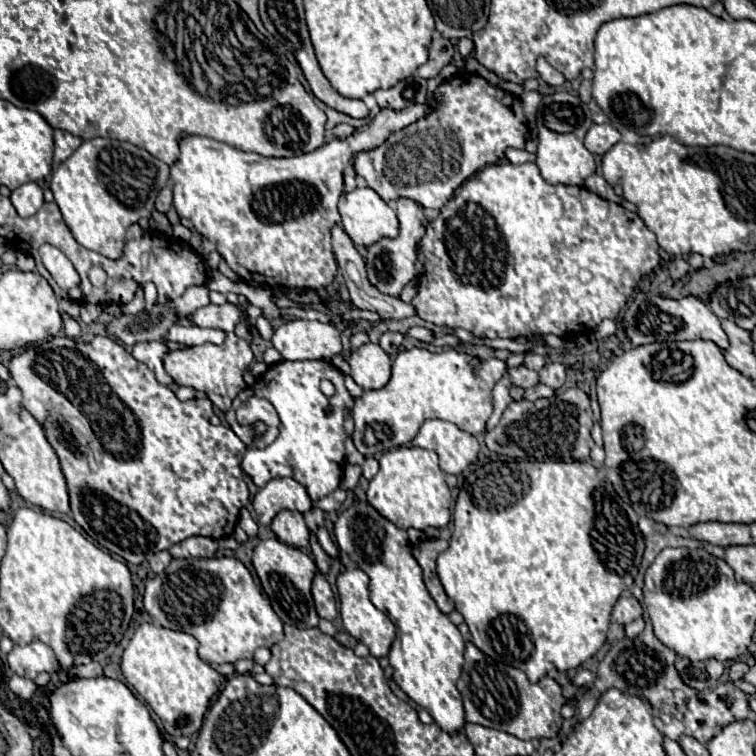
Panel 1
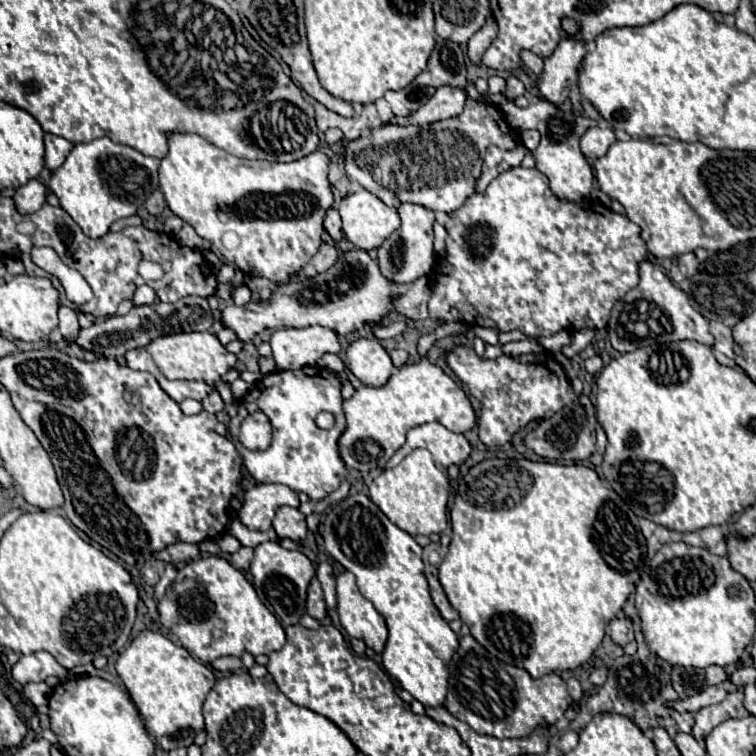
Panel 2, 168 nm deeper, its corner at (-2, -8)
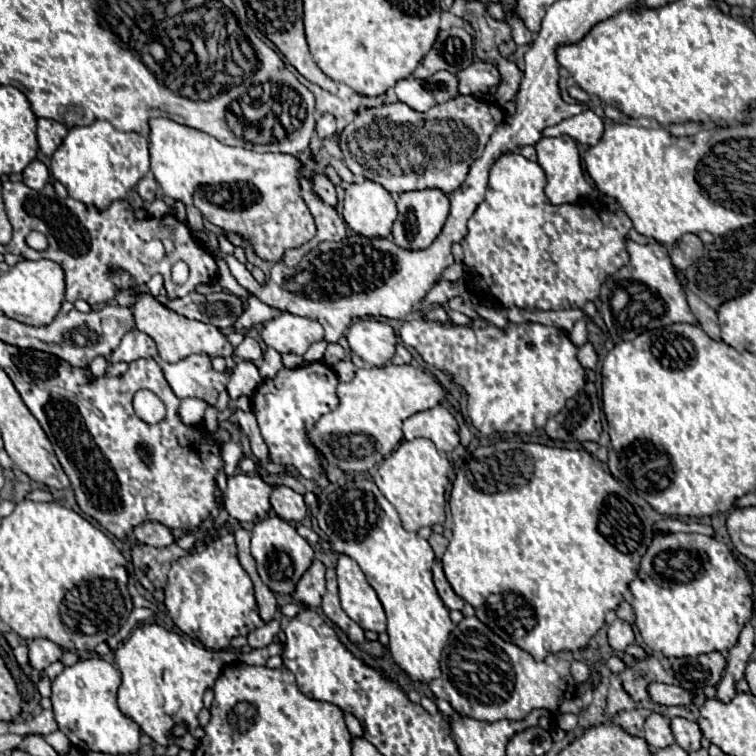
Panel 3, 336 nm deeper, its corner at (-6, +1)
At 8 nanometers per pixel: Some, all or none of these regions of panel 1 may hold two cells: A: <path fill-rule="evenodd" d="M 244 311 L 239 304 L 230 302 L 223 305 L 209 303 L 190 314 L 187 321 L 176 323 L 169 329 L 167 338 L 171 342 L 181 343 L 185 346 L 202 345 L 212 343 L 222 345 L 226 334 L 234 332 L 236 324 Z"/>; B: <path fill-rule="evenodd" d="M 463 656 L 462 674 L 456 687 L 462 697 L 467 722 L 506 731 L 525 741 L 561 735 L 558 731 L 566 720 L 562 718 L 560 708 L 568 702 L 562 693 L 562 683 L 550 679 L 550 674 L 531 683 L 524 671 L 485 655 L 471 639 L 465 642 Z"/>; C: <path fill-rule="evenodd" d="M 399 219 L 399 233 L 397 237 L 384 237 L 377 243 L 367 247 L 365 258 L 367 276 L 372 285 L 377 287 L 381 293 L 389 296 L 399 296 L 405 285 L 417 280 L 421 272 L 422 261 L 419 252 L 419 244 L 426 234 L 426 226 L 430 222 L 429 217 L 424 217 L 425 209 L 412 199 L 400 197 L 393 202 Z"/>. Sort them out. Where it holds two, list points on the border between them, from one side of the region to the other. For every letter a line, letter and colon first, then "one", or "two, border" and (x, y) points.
A: two, border (187, 321), (191, 321), (201, 327), (220, 328), (226, 333)
B: one
C: one

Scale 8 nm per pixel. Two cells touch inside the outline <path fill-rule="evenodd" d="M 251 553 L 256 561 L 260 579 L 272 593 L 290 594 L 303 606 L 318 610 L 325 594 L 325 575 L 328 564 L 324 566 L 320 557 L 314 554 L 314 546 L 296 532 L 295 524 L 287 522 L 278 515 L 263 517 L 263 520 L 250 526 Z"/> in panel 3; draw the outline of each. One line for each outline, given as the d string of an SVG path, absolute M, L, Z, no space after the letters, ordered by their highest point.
M278 515L263 517L263 520L250 526L250 531L251 553L256 561L260 579L272 593L291 595L298 580L316 559L317 554L312 550L316 548L296 532L295 524L287 522Z
M316 557L312 564L306 569L302 578L295 585L292 598L303 606L318 610L321 607L322 596L325 594L325 575L328 564L324 566L320 557Z

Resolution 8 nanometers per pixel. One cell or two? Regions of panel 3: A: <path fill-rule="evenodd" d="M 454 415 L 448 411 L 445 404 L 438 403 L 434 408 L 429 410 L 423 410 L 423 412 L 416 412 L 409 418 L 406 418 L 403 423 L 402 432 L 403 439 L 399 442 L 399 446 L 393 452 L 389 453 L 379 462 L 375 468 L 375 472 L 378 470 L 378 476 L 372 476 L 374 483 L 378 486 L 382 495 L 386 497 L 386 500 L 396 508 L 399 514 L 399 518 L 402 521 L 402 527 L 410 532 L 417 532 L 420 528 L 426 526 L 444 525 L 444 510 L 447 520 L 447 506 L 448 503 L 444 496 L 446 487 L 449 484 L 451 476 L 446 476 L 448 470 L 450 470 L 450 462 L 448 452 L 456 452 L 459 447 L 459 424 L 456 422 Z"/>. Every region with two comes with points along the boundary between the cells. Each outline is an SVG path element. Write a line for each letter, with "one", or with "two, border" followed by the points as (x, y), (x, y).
A: two, border (403, 439), (426, 437), (440, 454), (447, 456)

